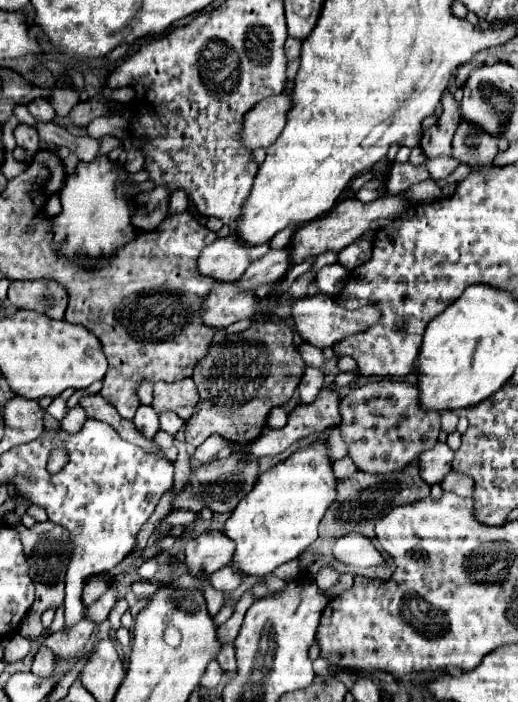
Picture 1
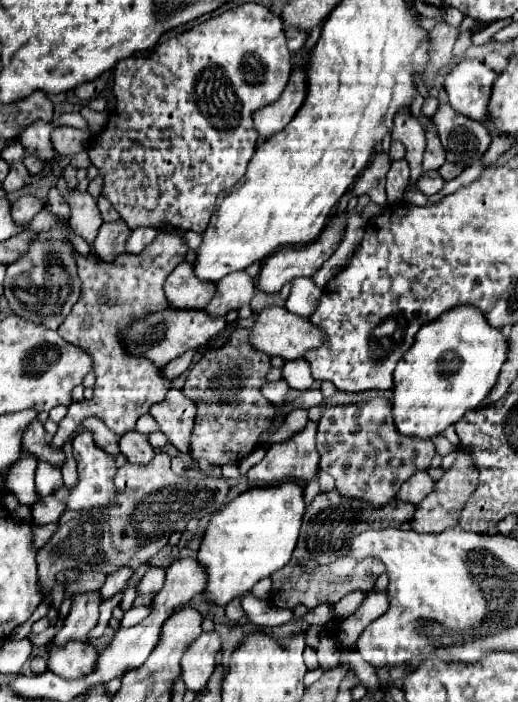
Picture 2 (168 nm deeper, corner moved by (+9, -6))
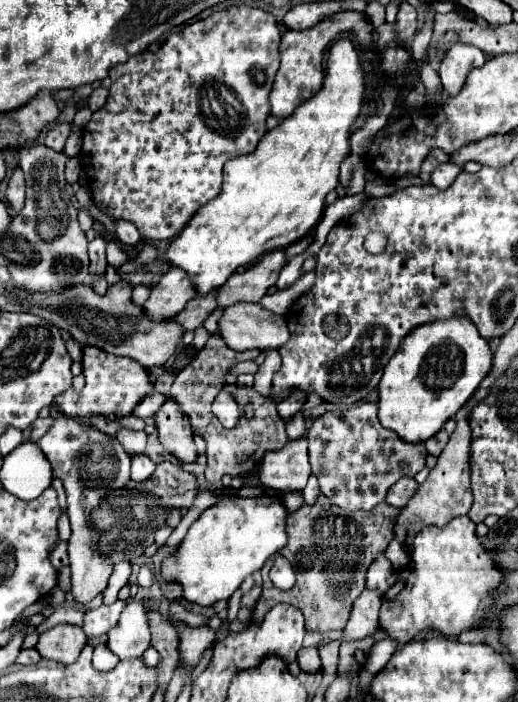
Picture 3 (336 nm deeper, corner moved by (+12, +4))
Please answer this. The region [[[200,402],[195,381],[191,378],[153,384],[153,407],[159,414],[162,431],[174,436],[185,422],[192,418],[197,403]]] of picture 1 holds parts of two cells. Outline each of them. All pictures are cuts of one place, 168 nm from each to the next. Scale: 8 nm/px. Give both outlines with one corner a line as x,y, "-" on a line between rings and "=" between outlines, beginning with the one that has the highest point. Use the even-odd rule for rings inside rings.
191,378
165,383
158,381
153,384
153,407
157,414
172,411
187,422
192,418
197,403
200,402
195,381
=
163,411
163,413
159,413
159,421
162,431
170,433
172,436
176,435
182,426
185,425
185,422
172,411

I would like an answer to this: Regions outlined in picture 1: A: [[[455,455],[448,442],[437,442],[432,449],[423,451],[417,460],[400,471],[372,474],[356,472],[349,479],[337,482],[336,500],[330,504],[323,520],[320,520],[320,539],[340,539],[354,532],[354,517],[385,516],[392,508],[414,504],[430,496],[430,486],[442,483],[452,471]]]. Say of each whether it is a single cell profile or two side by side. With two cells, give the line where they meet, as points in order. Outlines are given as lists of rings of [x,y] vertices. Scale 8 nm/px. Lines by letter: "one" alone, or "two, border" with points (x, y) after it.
A: two, border (417, 460), (419, 476), (429, 486)

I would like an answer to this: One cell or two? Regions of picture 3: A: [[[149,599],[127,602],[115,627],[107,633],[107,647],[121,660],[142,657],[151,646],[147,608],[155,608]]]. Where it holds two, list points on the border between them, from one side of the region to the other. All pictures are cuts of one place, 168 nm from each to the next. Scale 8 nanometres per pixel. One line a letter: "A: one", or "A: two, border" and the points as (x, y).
A: one

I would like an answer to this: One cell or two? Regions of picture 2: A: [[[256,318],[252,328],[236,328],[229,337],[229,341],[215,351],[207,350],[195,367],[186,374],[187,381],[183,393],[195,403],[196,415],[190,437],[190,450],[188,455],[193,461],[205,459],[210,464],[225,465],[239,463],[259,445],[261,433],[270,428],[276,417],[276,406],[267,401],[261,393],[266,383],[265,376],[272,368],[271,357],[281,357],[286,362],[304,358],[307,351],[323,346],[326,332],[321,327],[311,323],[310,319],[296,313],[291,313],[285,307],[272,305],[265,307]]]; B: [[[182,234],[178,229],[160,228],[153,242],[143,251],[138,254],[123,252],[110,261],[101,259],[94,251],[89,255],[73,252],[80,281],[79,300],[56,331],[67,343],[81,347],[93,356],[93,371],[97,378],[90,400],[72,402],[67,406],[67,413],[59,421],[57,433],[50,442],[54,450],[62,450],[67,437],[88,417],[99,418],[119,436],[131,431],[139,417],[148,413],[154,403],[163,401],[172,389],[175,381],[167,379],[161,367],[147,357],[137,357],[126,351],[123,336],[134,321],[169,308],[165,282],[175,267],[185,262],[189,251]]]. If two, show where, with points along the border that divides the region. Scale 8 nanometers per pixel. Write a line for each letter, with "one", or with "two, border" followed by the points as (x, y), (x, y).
A: two, border (252, 328), (249, 336), (250, 343), (270, 357)
B: one

